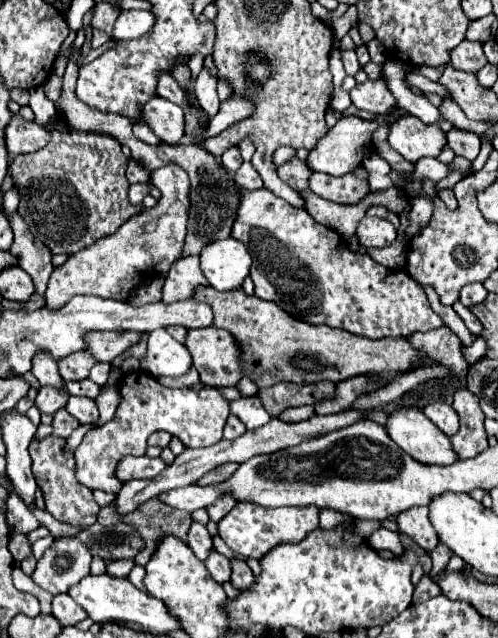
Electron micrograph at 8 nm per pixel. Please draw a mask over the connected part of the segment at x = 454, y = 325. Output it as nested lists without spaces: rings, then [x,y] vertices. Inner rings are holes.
[[[423,286],[423,292],[427,294],[427,298],[429,298],[429,304],[431,304],[431,308],[441,316],[441,320],[461,338],[461,342],[465,344],[465,346],[471,346],[473,344],[473,340],[475,340],[475,336],[469,332],[469,328],[465,326],[465,322],[461,320],[461,316],[453,310],[453,306],[445,306],[445,304],[439,304],[439,294],[435,292],[435,288],[429,288],[429,286]]]

